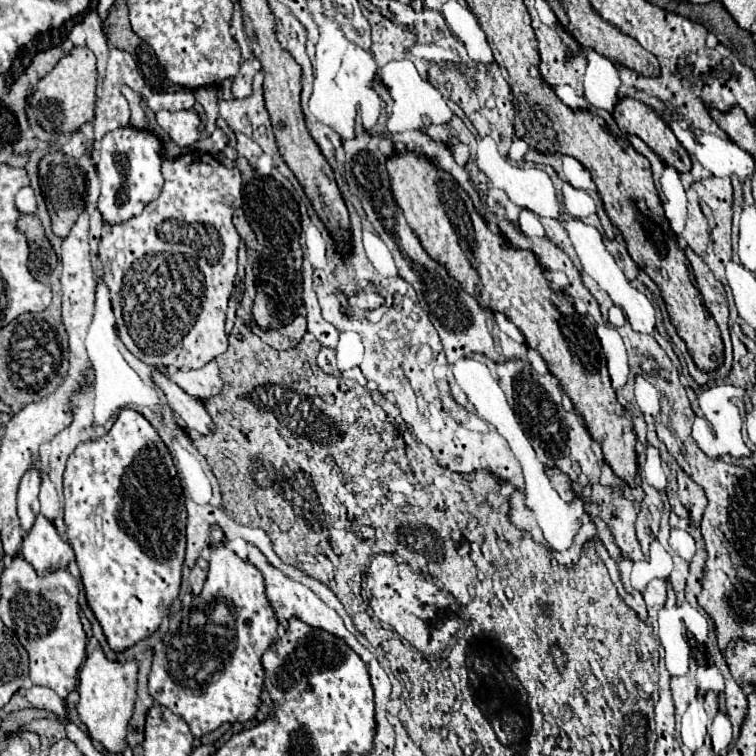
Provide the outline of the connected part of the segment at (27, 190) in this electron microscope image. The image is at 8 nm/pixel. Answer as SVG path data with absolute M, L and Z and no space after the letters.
M23 187L17 195L15 195L15 207L19 213L27 213L27 215L33 215L37 211L37 203L35 203L35 195L33 195L33 189L31 187Z

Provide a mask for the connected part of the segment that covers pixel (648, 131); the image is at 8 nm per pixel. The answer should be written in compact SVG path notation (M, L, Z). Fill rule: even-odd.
M625 97L617 103L613 117L623 133L643 139L665 165L671 165L681 173L691 171L689 153L685 153L683 145L677 141L677 137L673 137L669 125L665 125L665 121L645 103Z

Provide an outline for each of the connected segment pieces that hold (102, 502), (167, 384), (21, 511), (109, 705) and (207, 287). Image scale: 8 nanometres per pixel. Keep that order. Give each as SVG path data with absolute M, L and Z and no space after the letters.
M123 409L107 435L103 435L97 441L81 443L69 455L67 467L65 467L65 473L63 473L63 497L65 497L65 531L67 531L67 537L69 537L69 543L75 551L75 561L79 565L87 605L93 611L95 619L99 621L99 625L101 625L101 629L107 637L109 647L115 653L123 653L125 649L129 649L135 643L153 635L159 629L163 613L169 613L173 601L179 597L181 571L183 571L183 559L185 559L185 519L187 519L187 511L185 511L185 505L183 505L183 489L181 489L181 483L179 483L179 477L177 477L177 469L173 465L173 459L171 459L165 443L159 439L159 435L151 427L151 423L141 413L135 413L131 409Z
M155 369L151 377L153 377L153 383L165 393L169 407L173 409L175 415L179 415L181 423L187 429L197 431L201 435L211 433L215 429L209 413L205 411L205 405L199 399L189 397L177 383L173 383L169 377L165 377L159 369Z
M35 469L27 471L21 479L19 493L17 493L17 515L21 521L21 529L27 533L33 527L33 521L39 513L39 487L41 487L41 477Z
M95 647L87 655L87 661L83 663L79 671L79 697L81 699L77 703L77 713L79 713L79 719L85 723L91 739L99 741L109 753L123 753L127 747L125 735L127 735L131 713L133 713L135 691L137 691L135 661L111 663L107 661L101 647Z
M191 151L191 153L185 153L177 159L165 159L161 165L161 173L165 179L161 195L157 199L153 199L149 205L145 205L141 215L135 215L129 221L123 221L121 225L111 225L109 231L101 237L99 259L101 259L103 269L105 269L103 279L111 291L111 303L113 303L113 311L115 311L119 337L133 355L143 355L143 363L153 365L153 367L171 367L173 365L177 369L201 369L205 363L209 363L217 355L225 353L225 349L227 349L225 313L227 313L227 301L229 301L231 291L235 287L233 281L235 281L235 273L237 273L237 251L239 251L241 237L231 223L235 205L225 205L223 197L231 195L231 197L235 197L235 203L241 203L241 173L235 167L227 169L215 157L211 157L209 153L201 153L201 151Z

